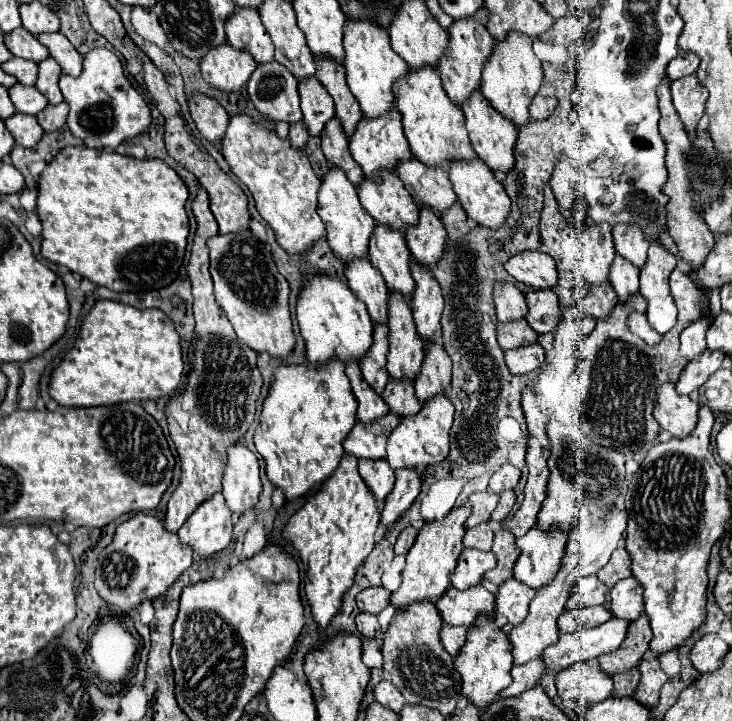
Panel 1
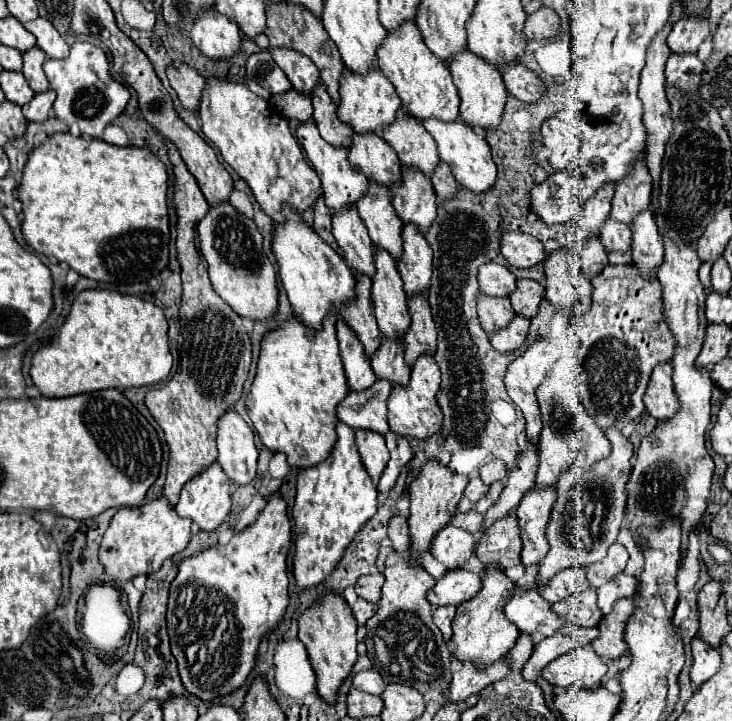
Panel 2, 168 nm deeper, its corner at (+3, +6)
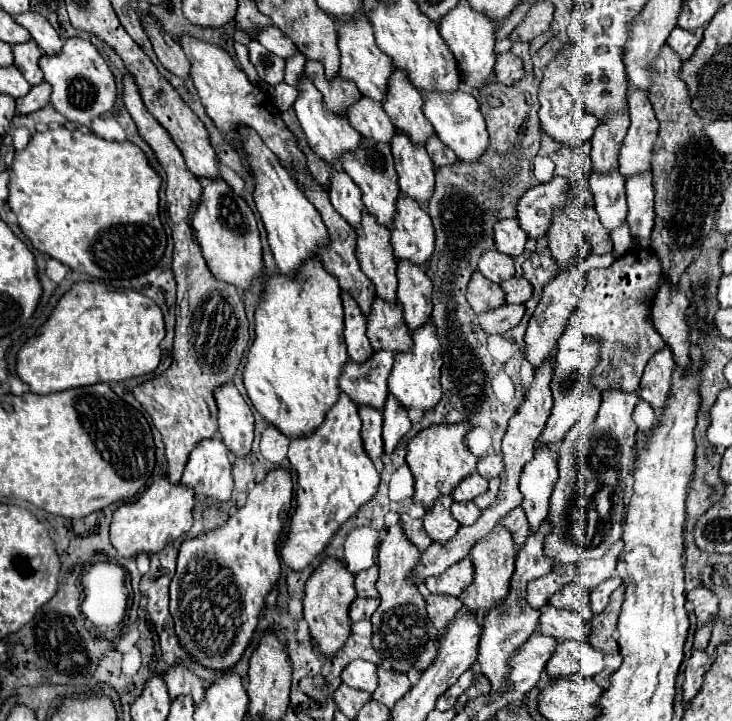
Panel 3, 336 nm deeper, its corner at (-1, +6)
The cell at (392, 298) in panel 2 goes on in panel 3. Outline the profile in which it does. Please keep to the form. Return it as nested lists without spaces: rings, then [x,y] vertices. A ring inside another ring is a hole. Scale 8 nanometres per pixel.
[[[372,214],[362,216],[362,226],[358,230],[358,248],[356,256],[360,260],[362,272],[374,282],[376,296],[386,302],[396,302],[396,268],[398,262],[392,254],[390,230],[380,226]]]

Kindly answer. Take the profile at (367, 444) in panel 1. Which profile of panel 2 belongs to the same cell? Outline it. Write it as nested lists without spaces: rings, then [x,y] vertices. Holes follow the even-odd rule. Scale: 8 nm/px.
[[[376,380],[370,388],[350,392],[338,410],[338,418],[348,422],[354,430],[368,428],[378,434],[386,434],[388,420],[386,420],[386,402],[390,396],[392,384],[388,380]]]

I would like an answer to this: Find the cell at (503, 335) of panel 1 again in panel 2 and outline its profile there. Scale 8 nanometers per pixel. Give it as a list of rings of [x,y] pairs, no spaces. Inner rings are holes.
[[[480,292],[476,296],[476,306],[478,306],[478,320],[486,332],[492,332],[494,328],[506,326],[514,314],[510,300],[506,296],[494,298],[494,296],[486,296]]]

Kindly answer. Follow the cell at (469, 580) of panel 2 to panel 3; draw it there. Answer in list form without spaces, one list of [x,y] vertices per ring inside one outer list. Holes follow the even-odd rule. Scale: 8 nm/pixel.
[[[468,558],[462,562],[452,564],[444,574],[428,578],[424,584],[430,590],[430,594],[440,594],[440,596],[460,596],[474,578],[474,566]]]

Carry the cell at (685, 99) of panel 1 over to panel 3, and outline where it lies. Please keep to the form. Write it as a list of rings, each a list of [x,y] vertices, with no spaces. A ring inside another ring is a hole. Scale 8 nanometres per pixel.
[[[676,26],[666,44],[672,48],[672,52],[678,54],[682,62],[688,62],[688,58],[692,58],[698,44],[702,42],[702,32],[704,30],[682,30]]]

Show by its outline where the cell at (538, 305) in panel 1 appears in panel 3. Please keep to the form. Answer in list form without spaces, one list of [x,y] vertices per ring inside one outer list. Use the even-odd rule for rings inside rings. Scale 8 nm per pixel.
[[[510,278],[500,284],[500,288],[506,292],[508,304],[526,304],[534,292],[532,284],[526,278]]]

